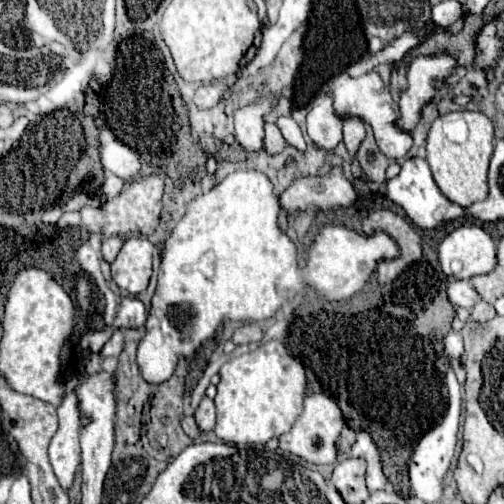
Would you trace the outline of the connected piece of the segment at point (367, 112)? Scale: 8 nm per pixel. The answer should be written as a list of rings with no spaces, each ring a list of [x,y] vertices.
[[[370,70],[358,78],[348,76],[346,72],[336,76],[330,88],[332,100],[334,100],[334,112],[340,118],[360,118],[364,122],[368,122],[374,130],[374,138],[376,144],[380,148],[380,152],[390,158],[390,160],[400,160],[406,156],[406,152],[412,146],[412,134],[410,132],[402,132],[402,128],[398,126],[398,112],[392,106],[392,96],[388,94],[388,90],[382,84],[382,78],[378,72]]]

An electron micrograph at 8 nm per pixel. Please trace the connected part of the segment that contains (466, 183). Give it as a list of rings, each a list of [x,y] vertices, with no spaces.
[[[458,110],[438,116],[426,138],[426,162],[440,192],[454,204],[468,208],[486,198],[486,168],[492,156],[494,126],[482,112]]]

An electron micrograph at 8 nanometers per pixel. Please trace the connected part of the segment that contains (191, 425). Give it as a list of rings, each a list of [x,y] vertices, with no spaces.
[[[184,414],[184,416],[180,418],[180,426],[182,426],[182,430],[184,430],[190,438],[196,438],[196,436],[200,434],[200,430],[198,430],[192,414]]]

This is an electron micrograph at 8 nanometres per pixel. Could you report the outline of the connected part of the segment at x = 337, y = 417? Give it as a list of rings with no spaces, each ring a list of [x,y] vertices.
[[[308,394],[304,398],[302,414],[296,418],[290,432],[286,432],[278,438],[278,446],[284,452],[290,452],[290,454],[296,454],[296,456],[304,458],[306,462],[332,464],[336,460],[334,444],[336,444],[336,438],[338,438],[342,428],[344,428],[344,416],[342,416],[338,404],[326,394]]]

